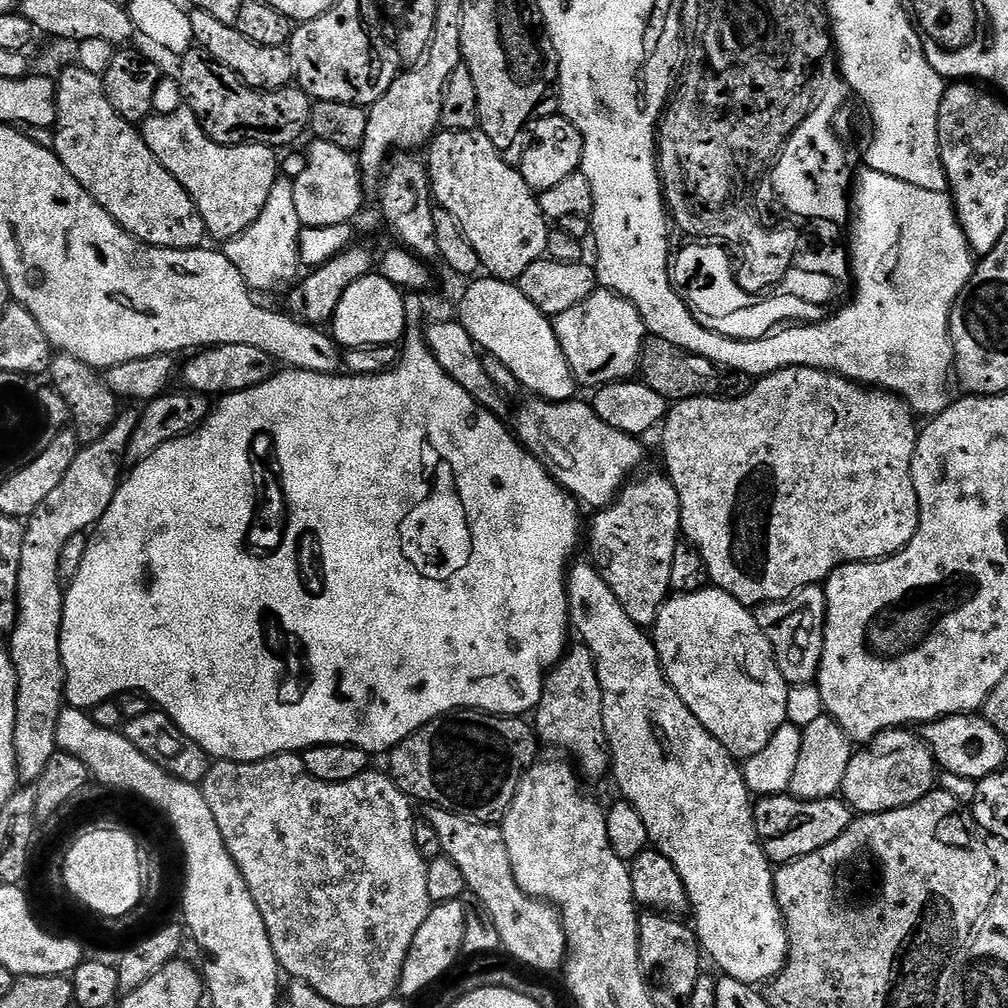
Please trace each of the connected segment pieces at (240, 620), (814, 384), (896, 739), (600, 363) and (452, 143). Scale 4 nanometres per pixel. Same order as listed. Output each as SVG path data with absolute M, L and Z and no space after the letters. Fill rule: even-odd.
M412 326L412 327L409 327L409 329L408 329L408 331L407 331L407 333L406 333L406 339L405 339L405 340L404 340L404 341L403 341L403 344L402 344L402 355L401 355L401 358L400 358L400 361L399 361L399 362L397 362L397 363L396 363L396 364L395 364L395 365L394 365L394 366L393 366L393 367L392 367L392 368L391 368L391 369L390 369L390 371L389 371L389 372L383 372L383 373L382 373L382 374L374 374L374 375L373 375L373 376L354 376L354 375L351 375L351 374L337 374L337 375L335 375L335 376L331 376L331 375L330 375L330 374L314 374L314 373L313 373L313 372L307 372L307 371L306 371L306 370L298 370L298 369L297 369L297 368L290 368L290 369L287 369L287 370L280 370L280 371L277 371L277 372L276 372L276 373L275 373L275 374L274 374L274 375L272 375L272 377L271 377L271 378L270 378L270 379L269 379L269 380L267 380L267 381L266 381L266 382L262 382L262 383L261 383L261 384L259 384L259 385L258 385L258 386L254 386L254 387L253 387L253 388L251 388L251 389L250 389L250 390L242 390L242 391L241 391L241 392L235 392L235 393L234 393L234 394L230 394L230 395L229 395L229 396L225 396L225 397L223 397L223 399L221 399L221 400L220 400L220 401L219 401L219 403L217 403L217 404L220 404L220 405L218 405L218 406L217 406L217 408L216 408L216 405L215 405L215 407L213 407L213 408L212 408L212 409L211 409L211 412L210 412L210 415L209 415L209 417L208 417L208 419L207 419L207 420L205 420L205 421L204 421L204 423L203 423L203 424L201 424L201 425L200 425L200 427L199 427L199 428L197 428L197 429L196 429L196 431L194 431L194 432L191 432L191 434L190 434L190 435L189 435L189 436L183 436L183 437L182 437L182 438L178 438L178 439L177 439L177 440L171 440L171 441L170 441L170 442L166 442L166 446L162 446L162 447L161 447L161 448L159 448L159 449L158 449L158 450L154 450L154 454L150 454L150 458L146 458L146 459L145 459L145 460L142 460L142 461L140 461L140 463L139 463L139 464L137 464L137 465L135 465L135 467L133 467L133 468L132 468L132 469L131 469L131 471L132 471L132 473L130 473L130 474L129 474L129 476L128 476L128 473L127 473L127 475L125 475L125 476L124 476L124 477L123 477L123 480L122 480L122 483L121 483L121 484L120 484L120 485L119 485L119 487L117 487L117 490L116 490L116 493L115 493L115 494L114 494L114 498L113 498L113 499L112 499L112 501L111 501L111 502L110 502L110 506L109 506L109 507L108 507L108 509L107 509L107 510L106 510L106 514L105 514L105 515L104 515L104 517L103 517L103 518L101 518L101 519L100 519L100 522L99 522L99 524L97 524L97 525L95 525L95 528L94 528L94 531L93 531L93 532L92 532L92 533L91 533L91 535L89 535L89 536L88 536L88 545L87 545L87 546L86 546L86 558L82 558L82 566L81 566L81 567L80 567L80 569L79 569L79 570L78 570L78 574L77 574L77 575L76 575L76 578L75 578L75 580L73 580L73 581L71 581L71 583L69 583L69 584L68 584L68 585L67 585L67 588L66 588L66 591L65 591L65 594L64 594L64 617L63 617L63 618L62 618L62 662L63 662L63 663L64 663L64 694L65 694L65 697L66 697L66 700L67 700L67 703L68 703L68 704L69 704L69 705L71 705L71 707L73 707L73 708L82 708L82 709L85 709L85 710L91 710L91 708L93 708L93 707L94 707L94 706L95 706L95 704L101 704L101 703L102 703L102 702L106 702L106 701L107 701L107 700L110 700L110 699L113 699L113 698L115 698L115 697L118 697L118 696L120 696L120 695L121 695L121 694L123 694L123 692L141 692L141 693L142 693L142 694L143 694L143 696L146 696L146 697L148 697L148 699L149 699L149 700L151 700L151 701L152 701L152 703L153 703L153 705L155 705L155 707L156 707L156 708L157 708L157 709L159 709L159 711L162 711L162 712L164 712L164 713L165 713L165 714L166 714L166 715L167 715L167 716L168 716L168 717L170 717L170 719L171 719L171 720L172 720L172 721L173 721L173 722L175 722L175 723L176 723L176 724L177 724L177 725L178 725L178 726L179 726L179 727L180 727L180 729L181 729L181 730L182 730L182 734L186 734L186 735L187 735L187 736L189 736L189 737L190 737L190 738L194 738L194 742L198 742L198 746L202 746L202 750L206 750L206 751L207 751L207 752L208 752L208 755L209 755L209 757L212 757L212 758L215 758L215 759L216 759L216 760L237 760L237 762L238 762L238 763L240 763L240 764L245 764L245 763L246 763L246 762L254 762L254 761L255 761L255 760L265 760L265 759L266 759L266 758L267 758L267 757L268 757L268 756L280 756L280 755L282 755L282 754L283 754L283 752L295 752L295 753L297 753L297 754L300 754L300 753L303 753L303 751L304 751L304 749L305 749L305 748L313 748L313 747L314 747L314 746L318 746L318 745L319 745L319 744L349 744L349 745L350 745L350 746L354 746L354 747L355 747L355 748L361 748L361 749L362 749L362 750L363 750L363 752L367 752L367 753L369 753L369 754L375 754L375 752L384 752L384 751L385 751L385 752L384 752L384 753L387 753L387 752L388 752L388 751L389 751L389 750L391 750L391 749L393 749L393 748L395 748L395 747L396 747L396 745L398 745L398 744L401 744L401 743L402 743L402 742L403 742L403 741L404 741L404 739L405 739L405 738L407 738L407 736L408 736L408 735L410 735L410 734L411 734L411 732L416 732L416 731L418 731L418 730L419 730L419 728L421 728L421 727L422 727L422 726L426 726L426 725L427 725L427 724L428 724L428 723L429 723L429 722L431 722L431 720L437 720L437 719L438 719L438 717L440 717L440 716L447 716L447 715L448 715L448 713L450 713L450 712L454 712L454 711L457 711L457 710L479 710L479 711L482 711L482 712L490 712L490 713L493 713L493 714L495 714L495 715L498 715L498 716L514 716L514 717L517 717L517 718L520 718L520 717L523 717L523 716L524 716L524 715L525 715L525 714L528 714L528 713L531 713L531 712L532 712L532 711L533 711L533 709L535 709L535 707L536 707L536 703L537 703L537 702L538 702L538 701L540 701L540 695L541 695L541 694L542 694L542 690L543 690L543 689L544 689L544 677L545 677L545 676L547 676L547 675L548 675L548 673L549 673L549 671L550 671L550 669L551 669L551 667L552 667L552 665L553 665L553 664L556 664L556 663L558 663L558 661L559 661L559 660L560 660L560 658L561 658L561 656L563 656L563 655L564 655L564 653L565 653L565 651L566 651L566 649L567 649L567 648L568 648L568 647L569 647L569 644L570 644L570 639L569 639L569 640L568 640L568 632L569 632L569 636L570 636L570 621L569 621L569 619L568 619L568 586L567 586L567 583L566 583L566 577L567 577L567 574L568 574L568 570L569 570L569 567L570 567L570 561L571 561L571 560L572 560L572 559L573 559L573 557L572 557L572 558L571 558L571 556L572 556L572 555L574 555L574 554L575 554L575 552L576 552L576 543L578 543L578 542L579 542L579 540L580 540L580 512L579 512L579 510L580 510L580 511L581 511L581 509L580 509L580 508L579 508L579 507L578 507L578 501L577 501L577 499L576 499L576 497L574 497L574 496L571 496L571 495L570 495L570 494L569 494L569 493L568 493L568 491L566 491L566 489L564 489L564 488L563 488L563 486L561 486L561 485L560 485L560 484L559 484L559 482L558 482L558 481L557 481L557 480L554 480L554 479L552 479L552 477L551 477L551 476L549 476L549 474L548 474L548 470L547 470L547 468L545 468L545 466L544 466L544 464L543 464L543 462L541 462L541 461L540 461L540 459L538 459L538 458L537 458L537 457L535 457L535 456L533 456L533 455L532 455L532 453L531 453L531 452L529 452L529 451L528 451L528 449L527 449L527 448L525 448L525 447L524 447L524 445L523 445L523 444L521 444L521 443L520 443L520 441L519 441L519 439L517 439L517 437L516 437L516 436L515 436L515 435L513 435L513 433L512 433L512 432L511 432L511 431L510 431L510 428L509 428L509 425L508 425L508 428L507 428L507 426L506 426L506 425L504 425L504 424L503 424L503 422L502 422L502 421L500 421L500 419L501 419L501 417L500 417L500 416L499 416L499 415L497 415L497 413L494 413L494 412L492 412L492 411L490 411L490 410L489 410L489 408L484 408L484 407L482 407L482 406L481 406L481 405L480 405L480 403L478 403L478 401L477 401L477 400L475 400L475 399L474 399L474 398L470 398L470 394L466 394L466 390L462 390L462 386L458 386L458 382L454 382L454 378L450 378L450 374L446 374L446 370L442 370L442 366L438 366L438 360L437 360L437 359L436 359L436 358L434 358L434 354L430 354L430 350L429 350L429 349L428 349L428 343L426 343L426 342L425 342L425 341L424 341L424 334L423 334L423 331L421 331L421 329L420 329L420 328L419 328L419 327L418 327L418 328L417 328L417 329L416 329L416 326Z
M783 368L777 372L771 372L769 376L759 377L753 384L756 385L745 396L740 396L737 400L724 400L725 398L714 396L695 396L689 400L675 401L669 407L666 419L662 424L662 429L664 428L664 464L668 467L666 475L672 481L672 485L678 490L678 498L680 499L680 530L683 539L687 543L696 545L696 549L702 554L702 562L706 562L709 581L715 587L722 589L726 594L730 594L735 600L743 604L749 606L773 604L779 600L790 598L795 592L802 590L806 586L827 581L828 575L836 568L841 568L844 564L863 564L865 562L885 560L887 556L892 556L894 553L902 551L910 542L910 538L914 538L914 534L920 525L920 503L918 502L918 494L914 490L914 478L912 477L912 455L916 449L918 424L916 428L915 422L912 421L914 419L913 413L900 397L879 388L857 384L855 380L848 380L838 372L823 372L821 368Z
M907 727L889 728L880 732L859 750L853 751L850 766L846 766L846 778L842 778L842 799L853 813L878 814L910 806L926 798L938 784L938 765L932 751L915 731Z
M607 290L592 292L586 302L578 302L578 306L555 316L554 327L558 346L566 354L577 385L589 384L589 389L595 390L605 384L631 381L637 375L646 329L642 314L626 298Z
M437 131L427 152L426 167L435 203L454 214L458 226L464 231L464 237L470 246L474 246L483 271L489 277L516 282L526 266L545 259L550 221L542 214L537 193L528 185L526 178L522 178L519 167L508 164L500 157L498 150L494 150L494 142L490 142L484 132Z

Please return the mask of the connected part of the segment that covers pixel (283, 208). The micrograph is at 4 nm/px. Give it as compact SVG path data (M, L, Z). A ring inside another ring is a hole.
M278 178L274 182L274 190L270 190L270 198L266 198L262 214L258 214L256 221L246 230L242 230L242 234L227 241L222 251L226 258L230 258L230 262L234 262L238 274L242 274L249 288L257 293L268 292L271 288L286 283L287 280L297 279L296 268L301 267L299 258L301 229L300 219L296 217L294 210L294 183L291 179Z

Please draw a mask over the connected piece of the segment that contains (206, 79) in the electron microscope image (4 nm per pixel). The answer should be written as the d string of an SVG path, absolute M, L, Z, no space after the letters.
M199 46L192 47L184 53L179 61L178 79L184 95L184 107L198 118L198 122L214 142L219 144L267 144L273 150L287 149L303 132L309 131L308 123L312 113L313 99L298 86L279 88L277 92L262 92L242 83L226 66L222 66L209 52Z

